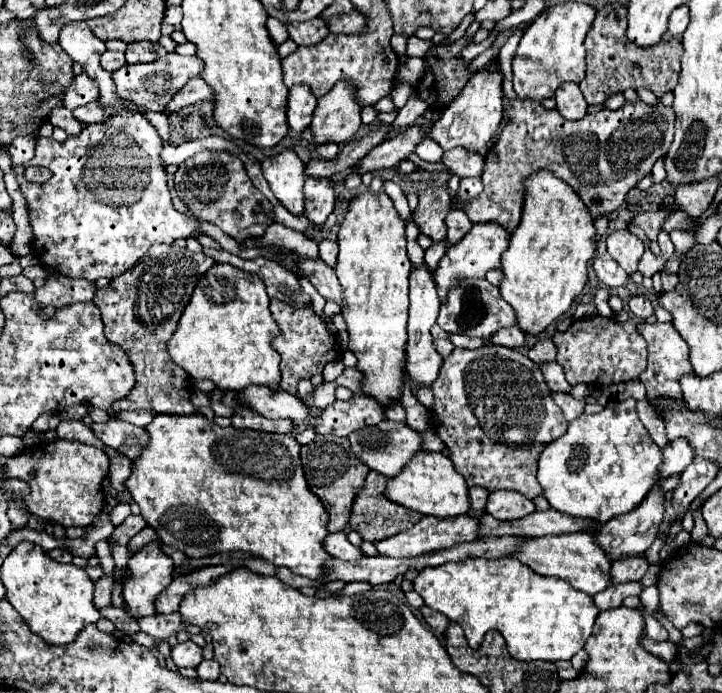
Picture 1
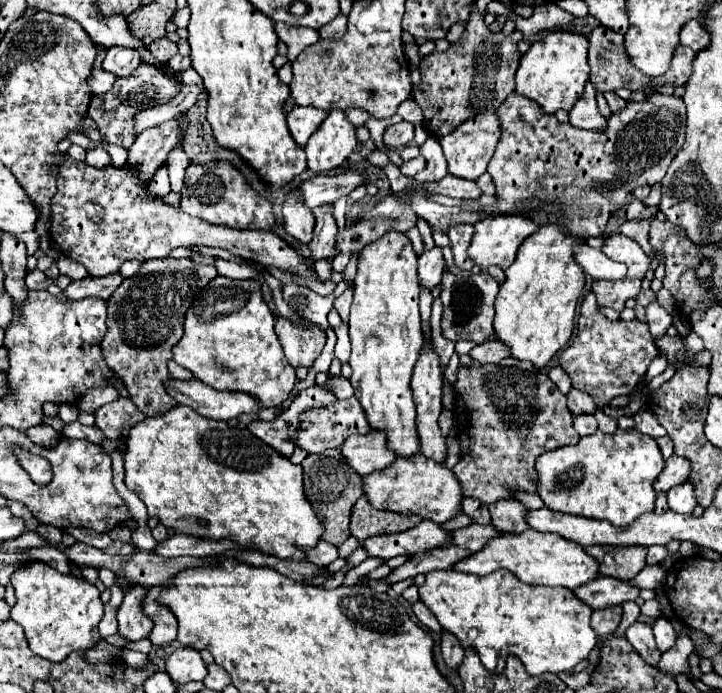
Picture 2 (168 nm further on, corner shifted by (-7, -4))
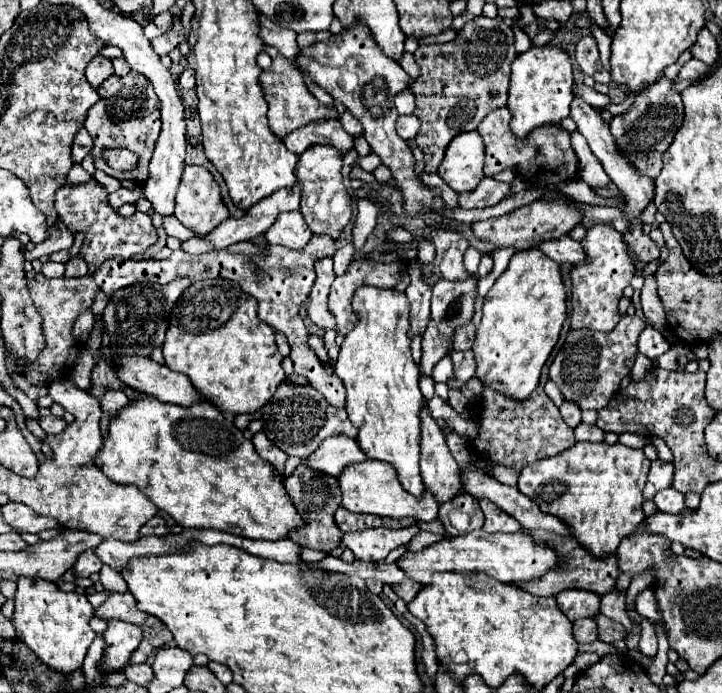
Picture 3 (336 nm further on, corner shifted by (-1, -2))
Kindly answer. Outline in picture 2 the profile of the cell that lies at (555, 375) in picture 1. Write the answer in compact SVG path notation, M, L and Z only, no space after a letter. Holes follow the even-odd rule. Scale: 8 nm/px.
M575 388L567 394L567 406L569 406L573 416L577 416L577 414L595 414L597 412L597 406L591 402L591 398L585 392L579 392Z

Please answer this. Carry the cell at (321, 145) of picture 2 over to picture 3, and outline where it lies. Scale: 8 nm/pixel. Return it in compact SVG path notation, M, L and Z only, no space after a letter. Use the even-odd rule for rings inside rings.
M315 144L307 148L297 162L297 180L303 188L301 214L313 234L339 236L351 218L351 196L341 178L343 152L327 144Z

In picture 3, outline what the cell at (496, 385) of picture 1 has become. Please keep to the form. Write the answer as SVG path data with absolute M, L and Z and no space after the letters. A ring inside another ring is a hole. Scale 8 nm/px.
M483 386L477 410L477 422L479 422L479 434L473 440L475 450L483 448L485 460L515 468L517 472L521 472L527 464L533 464L541 458L557 456L559 452L575 444L573 430L565 424L565 420L559 414L559 408L543 392L541 386L531 394L531 398L525 400L515 400L511 396L495 392L489 386Z

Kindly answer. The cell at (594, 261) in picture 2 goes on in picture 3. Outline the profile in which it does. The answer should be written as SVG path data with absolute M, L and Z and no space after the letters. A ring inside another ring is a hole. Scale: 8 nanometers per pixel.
M561 236L559 240L551 240L547 244L539 244L539 248L555 262L559 264L583 264L585 262L585 250L579 242L575 242L569 236Z

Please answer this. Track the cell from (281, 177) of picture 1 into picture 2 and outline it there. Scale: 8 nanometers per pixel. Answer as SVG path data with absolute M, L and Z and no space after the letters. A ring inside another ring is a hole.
M293 188L285 196L283 204L283 226L287 234L291 234L301 244L309 244L313 238L313 224L315 224L313 212L301 202L297 188Z

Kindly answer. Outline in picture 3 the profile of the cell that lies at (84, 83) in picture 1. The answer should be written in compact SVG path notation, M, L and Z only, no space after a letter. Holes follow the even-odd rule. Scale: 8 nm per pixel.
M95 56L87 66L87 80L93 88L99 88L103 84L103 80L107 80L111 74L113 74L111 62L103 56Z

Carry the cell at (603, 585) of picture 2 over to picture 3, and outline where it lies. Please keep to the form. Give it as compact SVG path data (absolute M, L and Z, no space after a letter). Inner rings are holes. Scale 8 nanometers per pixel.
M567 590L557 594L557 602L569 620L579 620L579 618L591 618L599 614L601 596L595 596L595 592Z

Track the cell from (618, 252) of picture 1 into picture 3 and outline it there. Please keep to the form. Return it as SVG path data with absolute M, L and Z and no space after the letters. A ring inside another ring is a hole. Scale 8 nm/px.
M595 224L583 238L581 244L587 252L587 264L577 264L571 268L571 330L591 328L597 332L611 332L611 328L615 328L619 322L617 302L623 294L623 288L631 284L631 278L637 272L635 258L623 242L623 234L611 224Z

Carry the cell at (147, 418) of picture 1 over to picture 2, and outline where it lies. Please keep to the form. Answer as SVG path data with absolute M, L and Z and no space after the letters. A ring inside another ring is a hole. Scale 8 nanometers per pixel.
M121 396L95 412L95 424L101 428L107 440L123 440L129 430L143 418L145 414L141 414L137 406L133 406L131 398Z

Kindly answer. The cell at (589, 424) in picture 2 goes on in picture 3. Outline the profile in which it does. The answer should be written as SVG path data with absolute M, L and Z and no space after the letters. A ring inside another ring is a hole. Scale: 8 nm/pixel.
M579 424L575 428L575 440L579 442L603 442L603 432L595 424Z

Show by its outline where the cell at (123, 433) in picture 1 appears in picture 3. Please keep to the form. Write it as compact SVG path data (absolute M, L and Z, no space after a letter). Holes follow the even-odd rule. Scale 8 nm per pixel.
M53 414L41 418L41 420L39 420L39 426L41 426L47 434L61 434L61 432L67 428L65 420L63 420L63 418L57 418L57 416L53 416Z

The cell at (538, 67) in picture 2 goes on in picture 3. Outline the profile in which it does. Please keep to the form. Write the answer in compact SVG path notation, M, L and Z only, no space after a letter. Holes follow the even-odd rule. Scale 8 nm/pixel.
M533 46L527 52L519 54L511 64L511 86L509 86L509 104L507 108L513 114L511 130L517 138L527 136L533 128L543 124L559 124L561 118L569 116L569 104L573 100L573 60L561 46Z

